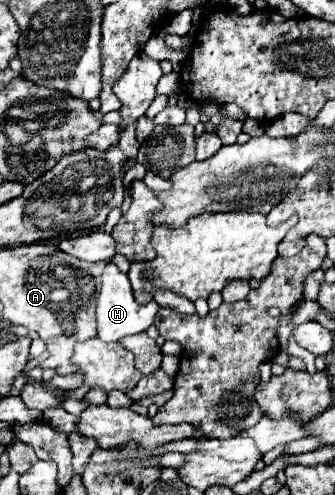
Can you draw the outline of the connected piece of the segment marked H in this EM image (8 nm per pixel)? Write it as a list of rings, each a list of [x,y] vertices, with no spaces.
[[[107,263],[105,271],[101,275],[101,291],[99,291],[97,307],[95,307],[95,313],[97,313],[97,337],[101,341],[113,343],[113,341],[119,341],[119,339],[123,339],[127,335],[147,331],[147,327],[153,323],[153,319],[157,315],[157,309],[159,309],[159,305],[155,301],[139,305],[133,299],[133,291],[131,291],[127,275],[121,273],[115,263]]]

